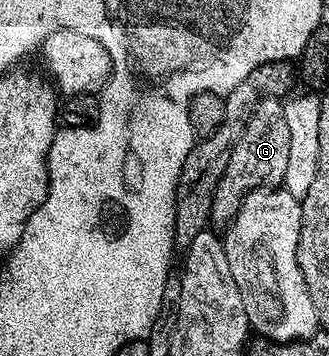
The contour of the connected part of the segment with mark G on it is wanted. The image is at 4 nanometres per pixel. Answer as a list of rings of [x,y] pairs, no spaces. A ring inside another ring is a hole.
[[[281,99],[262,100],[250,113],[250,121],[246,123],[244,134],[234,144],[232,158],[228,158],[228,170],[224,170],[224,178],[220,178],[220,186],[216,186],[216,194],[212,198],[210,224],[225,226],[233,220],[240,210],[244,198],[258,188],[271,189],[282,184],[284,170],[288,170],[288,121],[284,118],[285,103]]]

